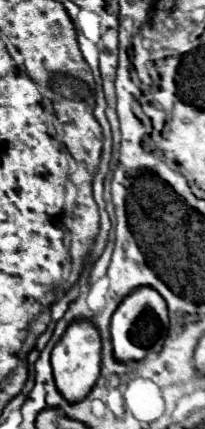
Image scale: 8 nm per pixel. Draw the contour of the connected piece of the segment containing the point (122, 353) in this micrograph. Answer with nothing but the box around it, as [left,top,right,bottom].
[110,288,168,362]

